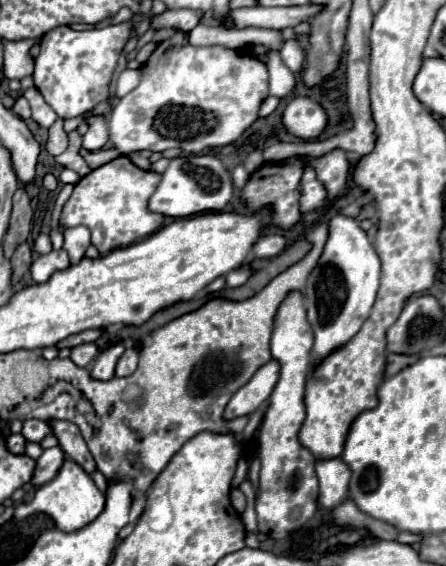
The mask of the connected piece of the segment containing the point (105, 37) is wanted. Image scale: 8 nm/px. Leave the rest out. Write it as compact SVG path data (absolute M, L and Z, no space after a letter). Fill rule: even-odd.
M132 21L88 31L74 31L68 25L60 25L40 37L40 55L34 59L34 85L42 93L46 103L58 113L58 117L70 119L84 115L88 131L82 137L82 147L88 151L102 149L108 143L106 119L102 115L92 115L90 111L108 97L108 85L118 57L126 41L130 39L130 31Z

